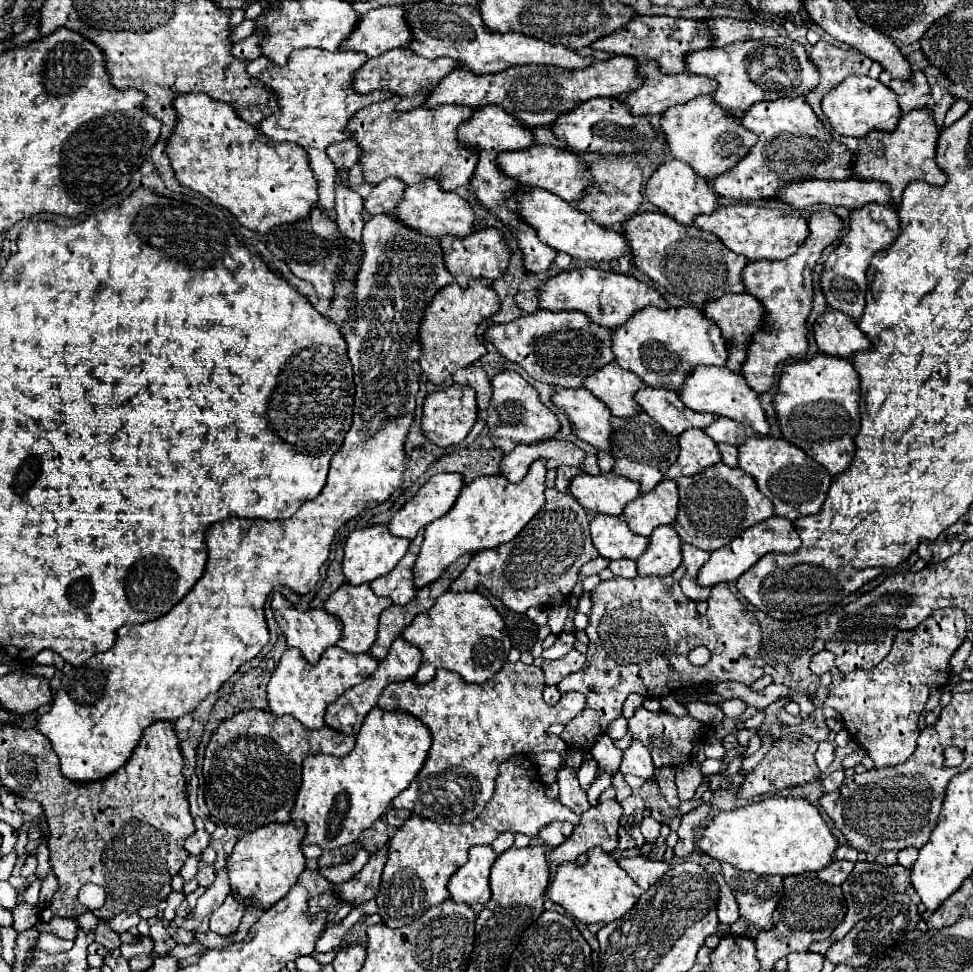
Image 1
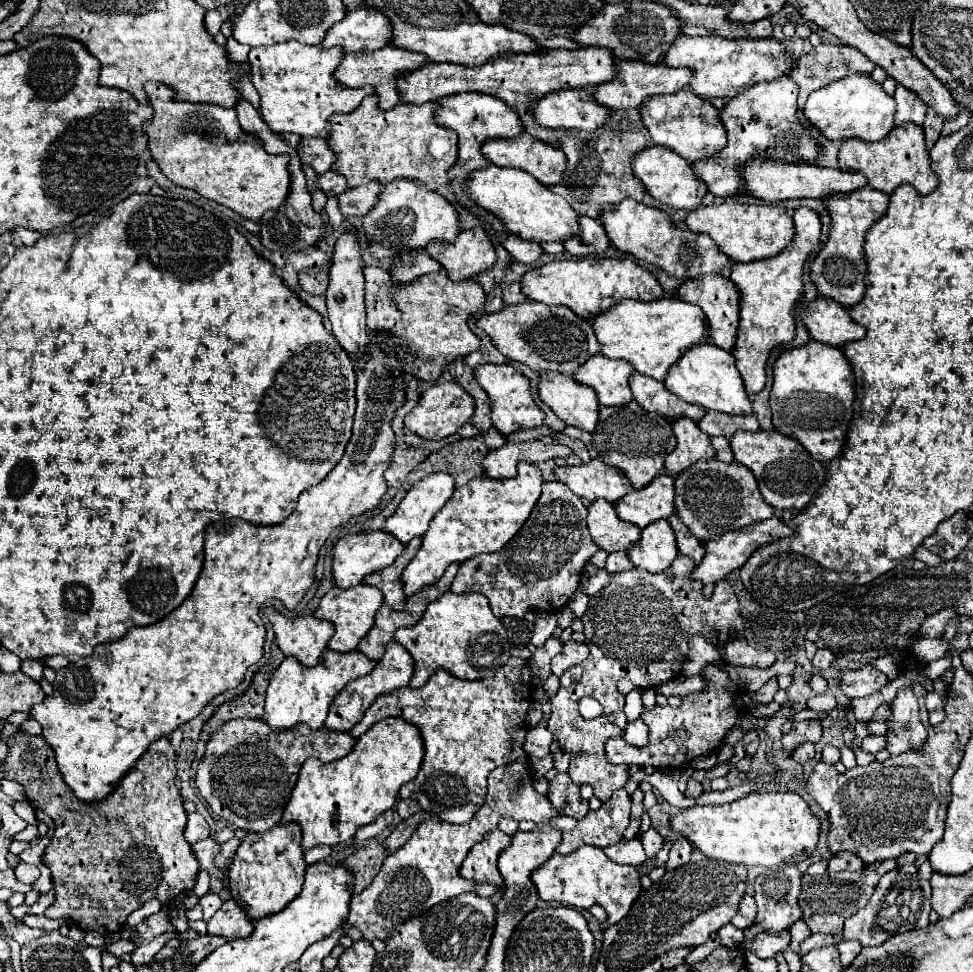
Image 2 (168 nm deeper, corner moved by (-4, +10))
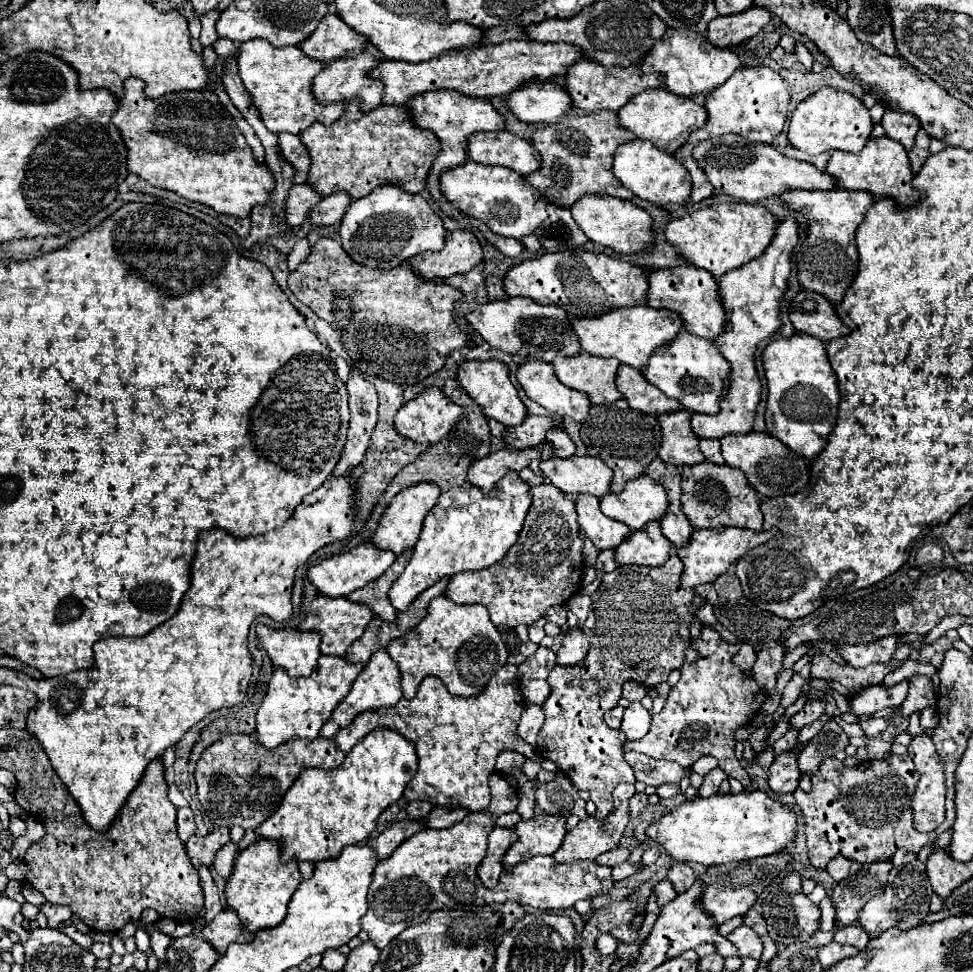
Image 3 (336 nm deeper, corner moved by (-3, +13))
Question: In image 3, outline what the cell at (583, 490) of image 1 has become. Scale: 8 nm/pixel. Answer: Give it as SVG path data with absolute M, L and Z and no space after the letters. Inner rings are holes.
M571 456L567 460L549 458L541 460L541 472L565 494L593 494L605 496L611 492L613 472L603 460L593 456Z

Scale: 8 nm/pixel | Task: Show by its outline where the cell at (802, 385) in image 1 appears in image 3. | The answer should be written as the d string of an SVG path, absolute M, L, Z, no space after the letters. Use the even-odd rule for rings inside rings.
M799 334L787 340L773 340L763 350L763 368L769 388L765 410L767 432L801 456L819 456L827 446L827 438L835 428L839 412L837 376L827 360L825 344Z

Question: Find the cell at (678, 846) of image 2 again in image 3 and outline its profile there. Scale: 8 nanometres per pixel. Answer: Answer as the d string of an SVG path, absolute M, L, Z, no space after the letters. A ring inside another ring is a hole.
M673 862L673 866L667 872L667 878L671 880L673 888L679 894L685 892L685 890L689 890L693 886L693 882L695 882L695 874L693 874L689 862Z

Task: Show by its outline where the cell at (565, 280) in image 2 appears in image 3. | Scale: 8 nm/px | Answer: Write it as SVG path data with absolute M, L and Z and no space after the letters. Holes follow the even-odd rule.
M555 252L513 266L507 272L507 280L503 280L503 290L509 296L527 296L541 304L557 304L575 318L583 318L603 316L623 306L647 304L649 278L643 268L601 252Z

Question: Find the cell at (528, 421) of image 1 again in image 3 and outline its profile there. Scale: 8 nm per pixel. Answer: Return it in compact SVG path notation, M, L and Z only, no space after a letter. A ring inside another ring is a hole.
M485 360L485 362L463 362L457 372L457 380L461 388L467 390L469 396L477 400L477 404L483 408L487 418L493 418L501 422L503 426L519 426L527 418L527 408L521 402L517 388L509 380L509 368L499 360Z

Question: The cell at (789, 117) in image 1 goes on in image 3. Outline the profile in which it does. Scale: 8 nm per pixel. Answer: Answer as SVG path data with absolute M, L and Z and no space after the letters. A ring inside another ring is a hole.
M765 66L743 68L743 70L735 72L735 76L731 76L731 80L727 80L727 84L723 84L715 92L707 94L705 108L707 108L707 114L709 114L709 122L703 128L699 128L699 132L691 134L687 144L683 144L683 148L679 148L675 152L679 162L691 174L693 190L691 190L691 200L689 202L701 202L701 200L711 198L715 194L715 188L711 186L711 182L707 182L705 172L701 170L699 162L693 158L693 148L701 140L717 138L717 136L727 134L727 132L739 134L745 140L759 140L759 142L765 142L765 144L773 144L775 138L785 128L789 100L791 100L791 94L789 94L787 80L781 78L777 72L773 72L771 68L765 68Z

